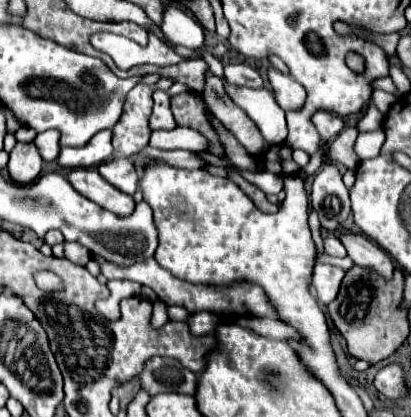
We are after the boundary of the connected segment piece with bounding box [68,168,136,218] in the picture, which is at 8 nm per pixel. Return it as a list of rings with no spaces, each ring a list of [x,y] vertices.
[[[76,168],[68,174],[70,184],[88,200],[96,202],[104,210],[116,214],[116,216],[130,216],[134,212],[134,198],[128,194],[122,194],[118,188],[110,186],[94,168]]]

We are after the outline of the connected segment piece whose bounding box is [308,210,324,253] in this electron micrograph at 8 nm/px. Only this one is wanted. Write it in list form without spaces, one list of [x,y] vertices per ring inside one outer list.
[[[311,210],[309,213],[308,223],[311,229],[311,235],[312,239],[315,243],[316,249],[319,252],[324,253],[324,247],[323,247],[323,238],[321,236],[320,232],[320,221],[318,218],[318,213],[315,210]]]

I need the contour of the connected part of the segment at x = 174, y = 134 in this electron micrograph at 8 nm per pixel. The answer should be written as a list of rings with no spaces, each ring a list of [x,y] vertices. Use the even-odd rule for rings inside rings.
[[[176,126],[172,130],[156,130],[150,136],[150,146],[160,148],[160,150],[176,150],[176,148],[186,148],[192,152],[204,152],[204,136],[200,136],[192,128],[182,128]]]

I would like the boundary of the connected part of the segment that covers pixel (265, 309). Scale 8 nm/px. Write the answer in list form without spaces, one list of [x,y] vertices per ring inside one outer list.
[[[94,256],[94,260],[100,266],[100,272],[108,278],[108,280],[132,280],[138,282],[142,286],[148,286],[156,292],[156,296],[172,306],[184,306],[188,312],[200,312],[200,310],[208,310],[208,312],[228,312],[228,316],[244,316],[244,314],[258,314],[258,316],[274,316],[274,312],[270,310],[270,304],[266,302],[266,296],[262,294],[260,286],[250,286],[246,282],[240,284],[232,284],[228,288],[214,288],[214,286],[202,286],[202,284],[190,284],[184,280],[174,278],[172,274],[168,274],[166,270],[162,270],[162,266],[158,266],[158,262],[154,258],[146,258],[142,262],[134,262],[130,266],[122,266],[116,262],[110,262],[102,256]]]

